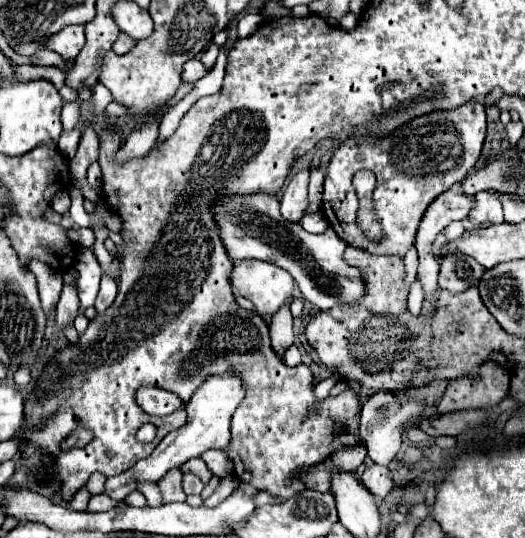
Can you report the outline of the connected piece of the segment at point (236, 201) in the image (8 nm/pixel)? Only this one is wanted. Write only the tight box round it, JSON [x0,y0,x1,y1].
[215,193,365,309]

